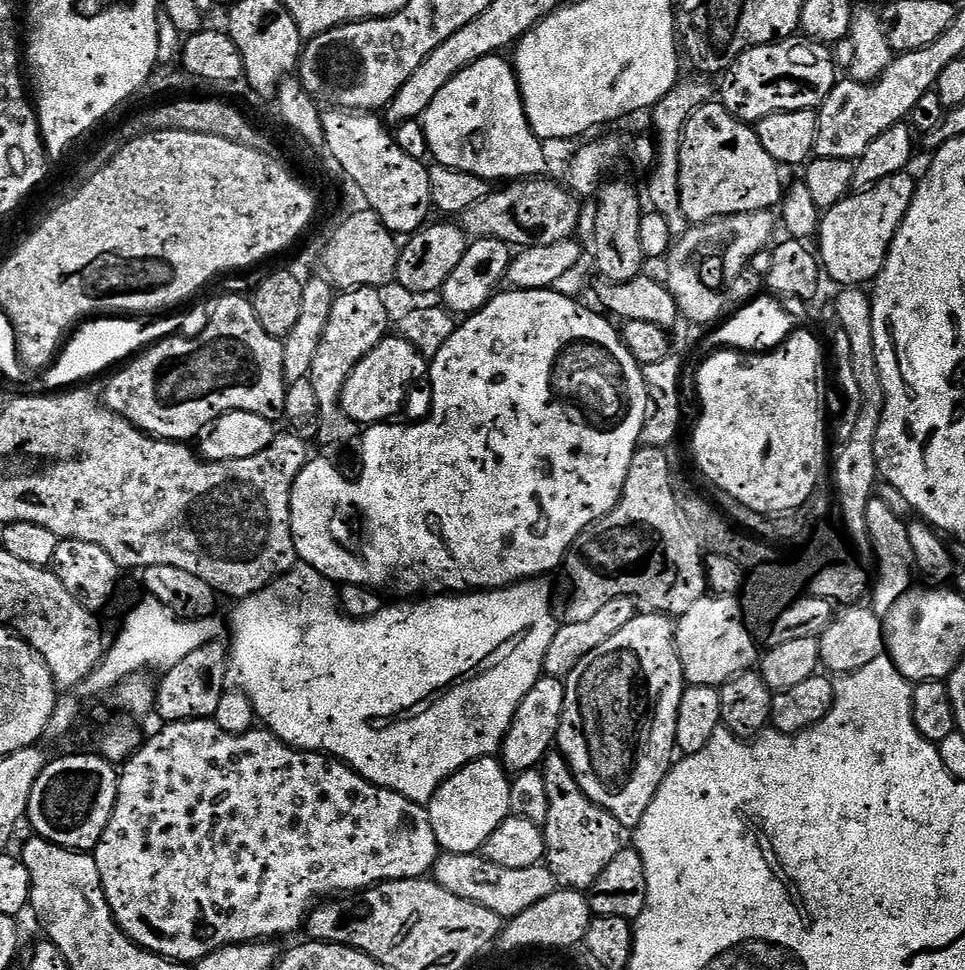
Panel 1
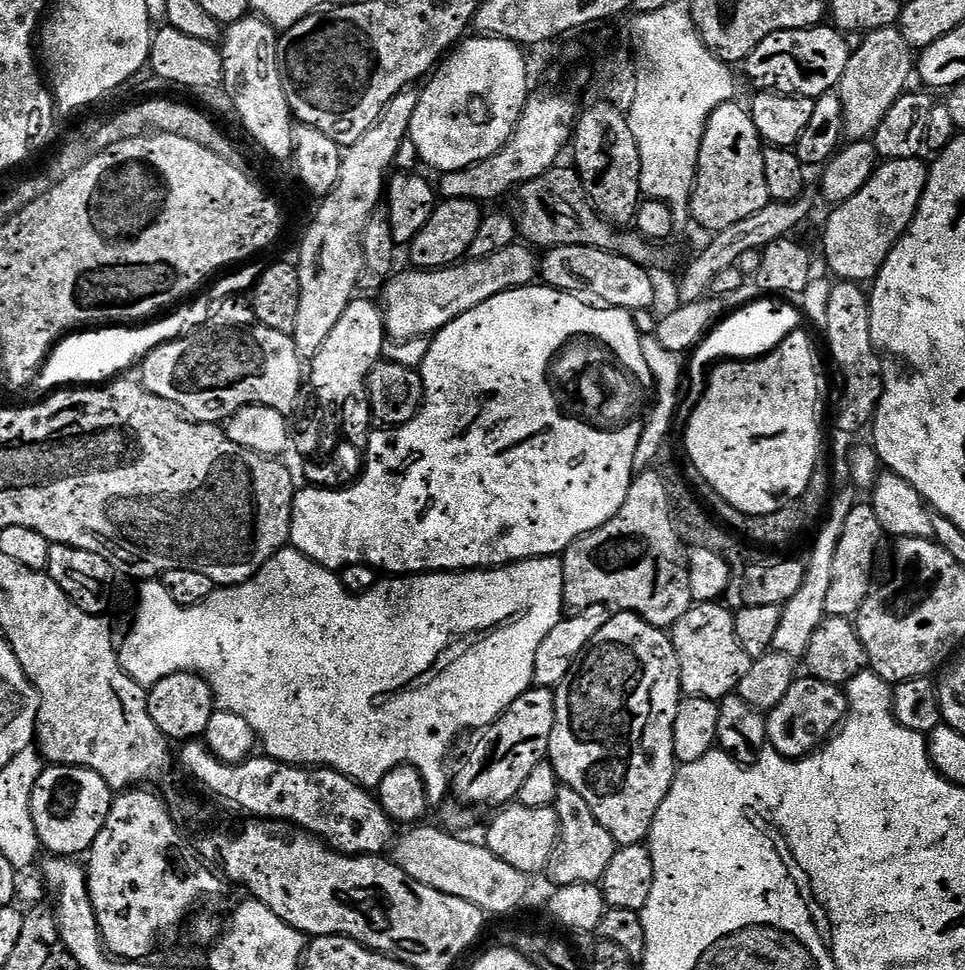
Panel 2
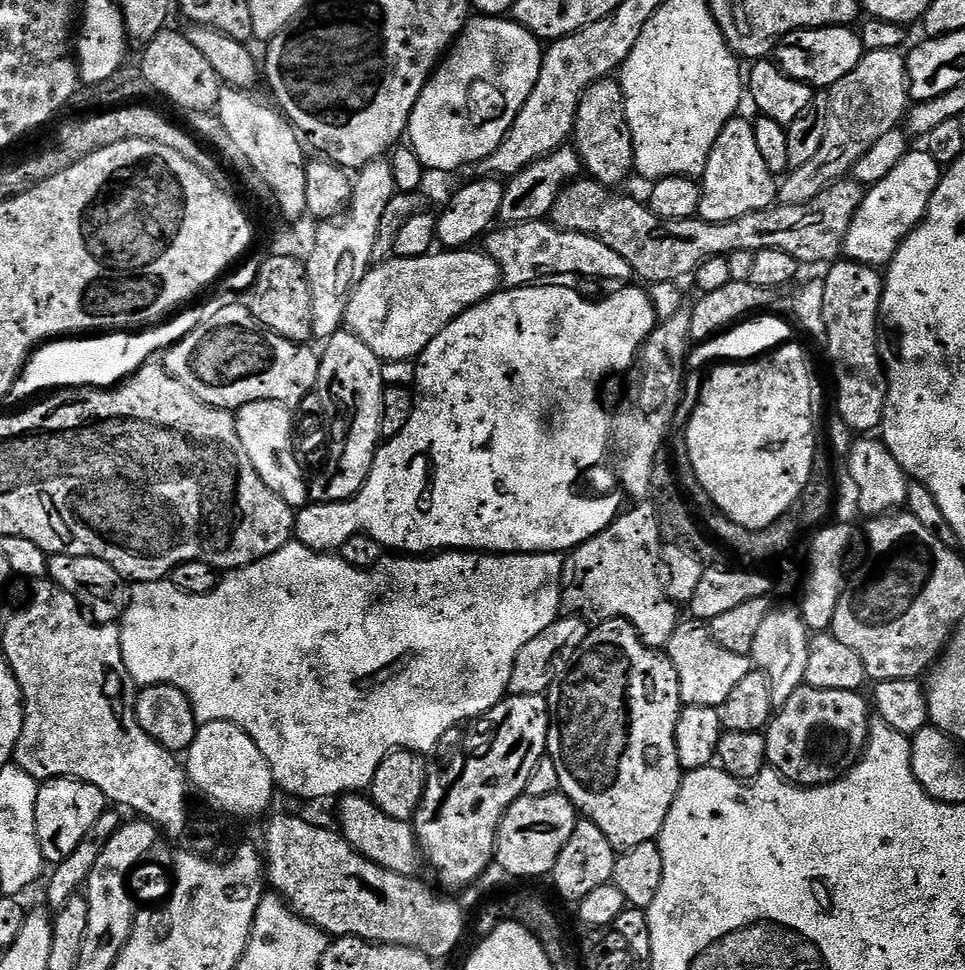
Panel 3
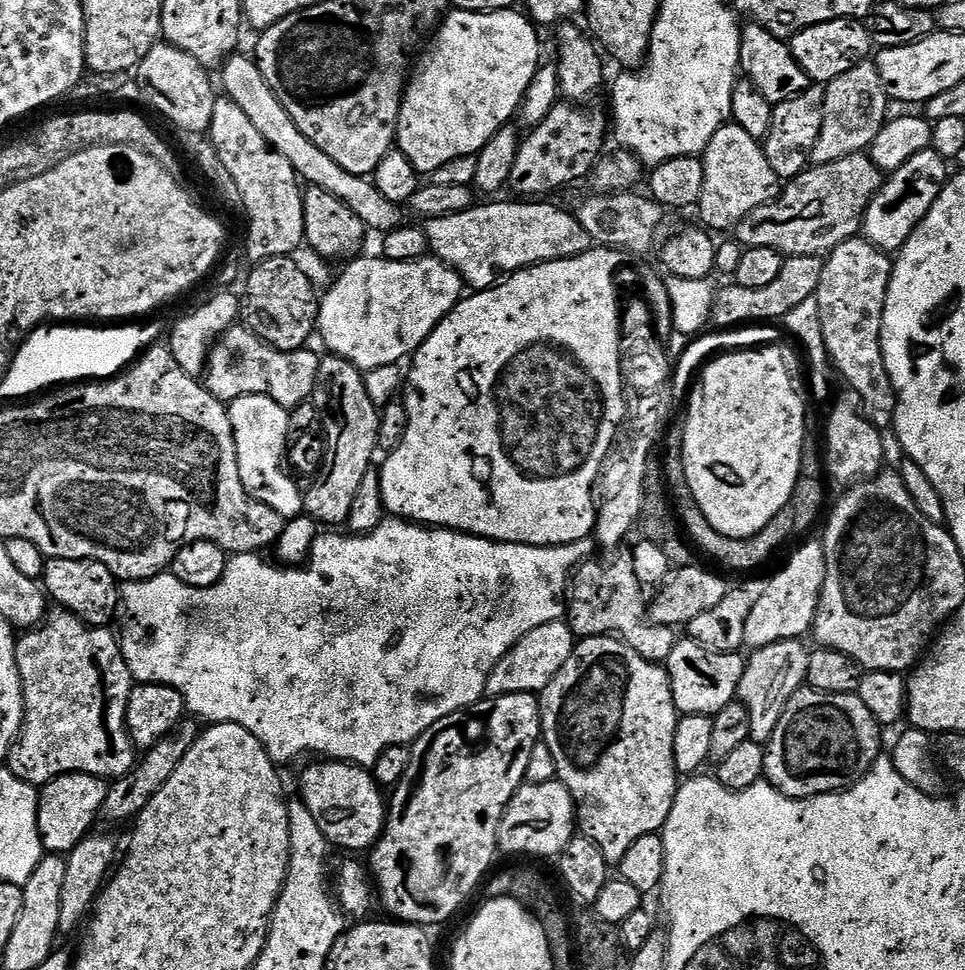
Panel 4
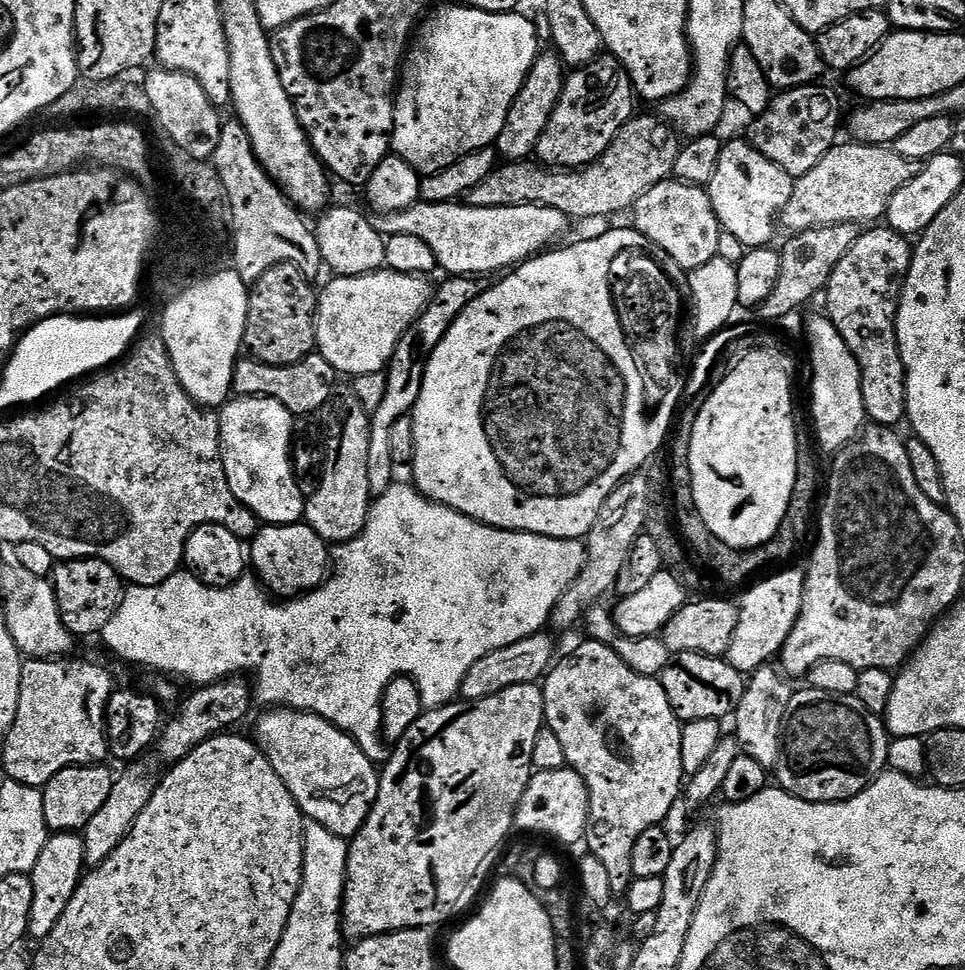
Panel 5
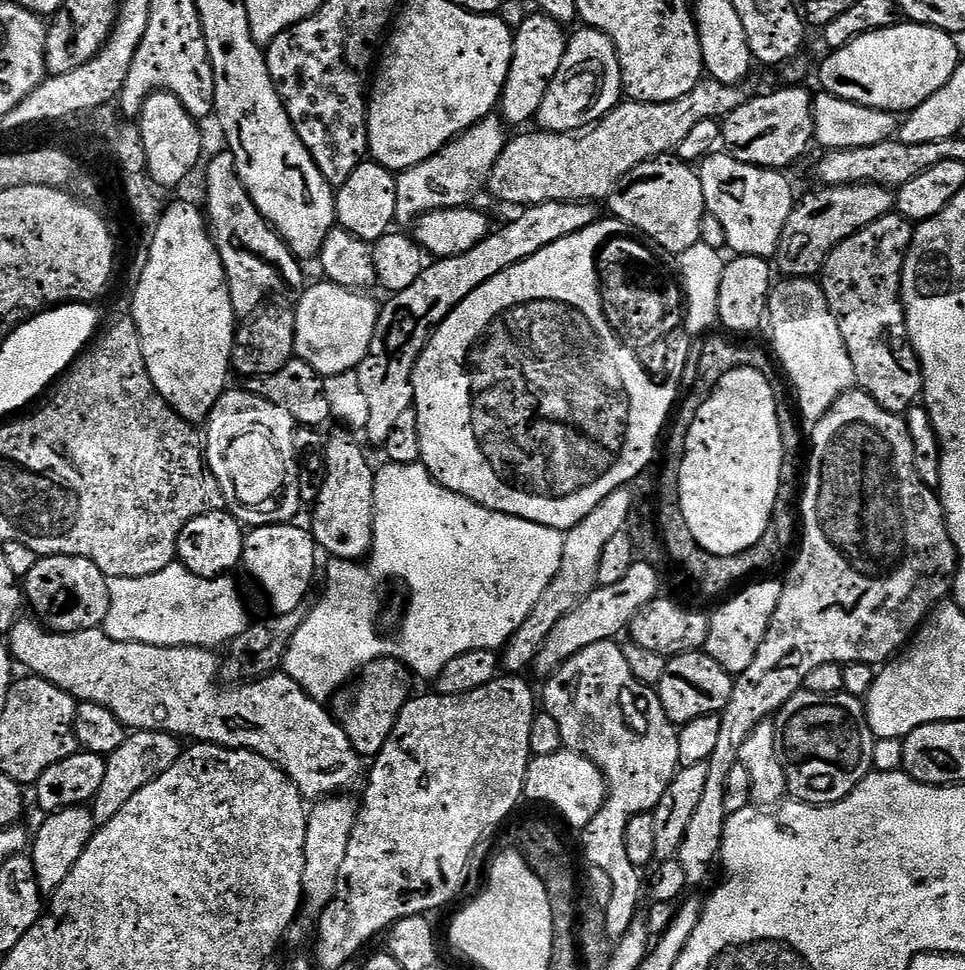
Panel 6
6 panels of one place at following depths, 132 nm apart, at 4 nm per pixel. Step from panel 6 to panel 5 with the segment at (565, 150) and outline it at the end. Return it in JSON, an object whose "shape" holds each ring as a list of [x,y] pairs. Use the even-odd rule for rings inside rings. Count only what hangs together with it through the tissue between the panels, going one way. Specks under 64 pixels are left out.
{"shape":[[[633,115],[592,164],[575,170],[541,166],[536,162],[504,162],[493,168],[478,186],[465,192],[463,203],[475,208],[509,208],[515,204],[541,204],[562,210],[573,221],[592,220],[595,216],[627,213],[639,196],[660,183],[666,172],[664,147],[668,144],[669,125],[659,115]]]}

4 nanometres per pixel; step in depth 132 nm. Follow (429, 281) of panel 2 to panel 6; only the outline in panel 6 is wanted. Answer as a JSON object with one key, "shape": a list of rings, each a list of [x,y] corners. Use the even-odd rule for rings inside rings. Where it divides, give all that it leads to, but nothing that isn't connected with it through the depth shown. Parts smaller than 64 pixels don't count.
{"shape":[[[319,282],[313,288],[308,288],[300,296],[300,301],[294,304],[296,313],[296,333],[294,346],[296,347],[295,359],[306,362],[319,376],[328,377],[342,374],[343,372],[357,369],[365,360],[370,350],[370,342],[374,338],[376,323],[380,317],[381,305],[371,300],[371,295],[351,292],[337,284]]]}

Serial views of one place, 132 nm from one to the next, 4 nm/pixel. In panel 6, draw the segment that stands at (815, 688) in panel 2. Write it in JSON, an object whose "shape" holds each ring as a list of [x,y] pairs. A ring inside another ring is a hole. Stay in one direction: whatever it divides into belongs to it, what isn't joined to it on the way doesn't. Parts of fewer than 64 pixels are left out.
{"shape":[[[801,690],[775,713],[774,723],[788,790],[801,804],[837,804],[840,800],[845,800],[868,777],[868,773],[873,771],[877,739],[868,721],[865,701],[859,696],[852,696],[846,691],[814,694]]]}

